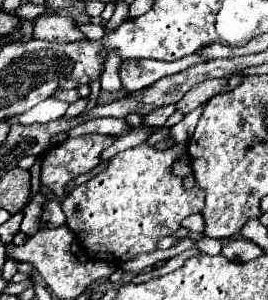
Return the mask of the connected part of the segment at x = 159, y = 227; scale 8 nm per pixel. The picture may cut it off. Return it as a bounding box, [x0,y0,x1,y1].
[60,144,204,264]

